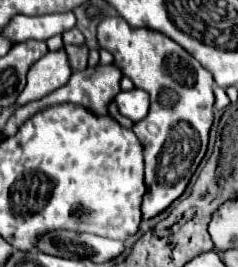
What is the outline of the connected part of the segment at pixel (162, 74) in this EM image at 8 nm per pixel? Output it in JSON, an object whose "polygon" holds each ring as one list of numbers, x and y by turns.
{"polygon":[[120,16,104,18,98,24,98,44,112,52,114,66,120,68,122,76,128,76,136,88,150,94,150,116,132,126,132,132,144,148,146,194,142,198,142,218,148,220,164,212,184,194,206,154,208,132,214,120,214,80,196,58,168,36,144,28,132,30]]}

